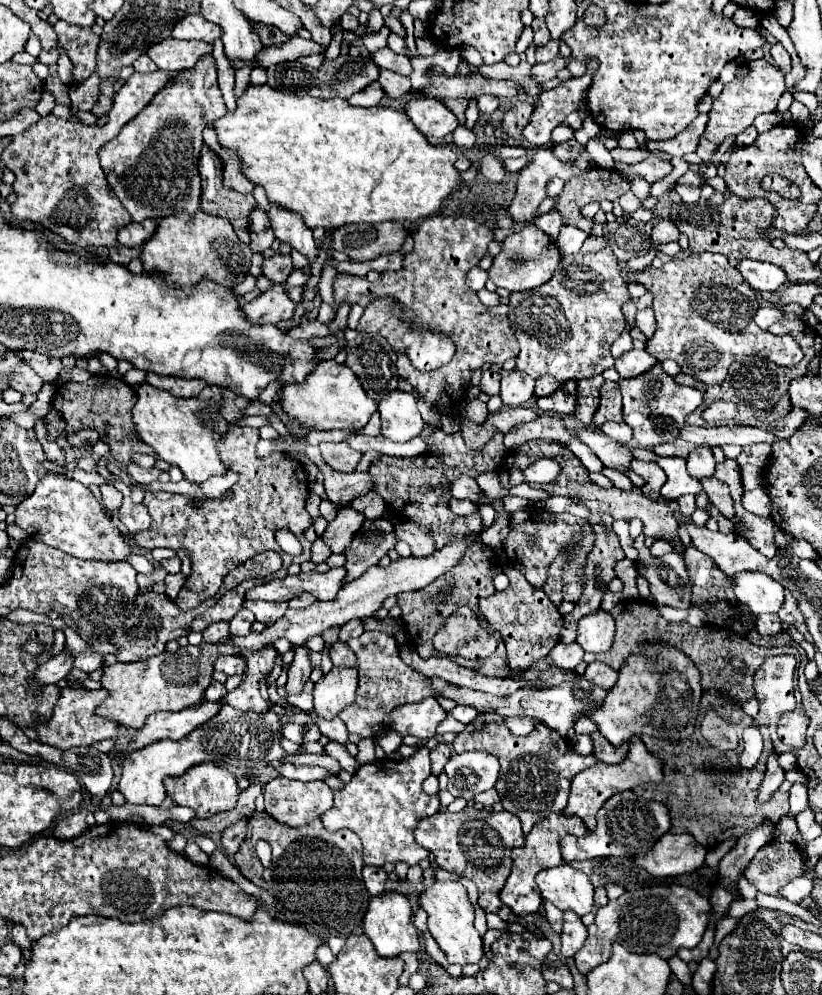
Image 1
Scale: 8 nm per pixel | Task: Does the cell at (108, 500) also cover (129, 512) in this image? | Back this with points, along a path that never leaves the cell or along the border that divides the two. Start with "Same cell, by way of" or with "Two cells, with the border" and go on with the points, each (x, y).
Two cells, with the border (111, 484), (123, 495), (122, 506), (120, 506), (120, 509), (118, 510)

